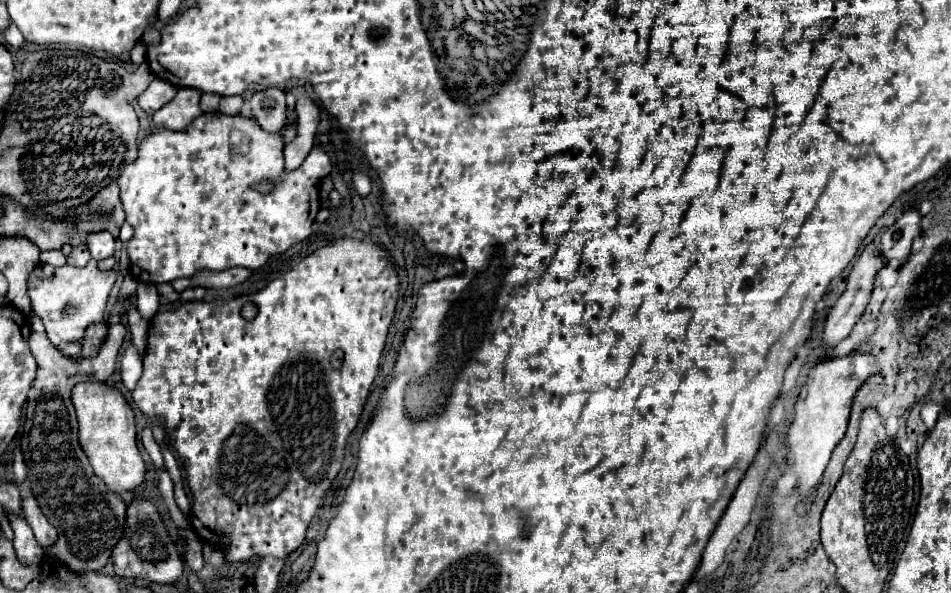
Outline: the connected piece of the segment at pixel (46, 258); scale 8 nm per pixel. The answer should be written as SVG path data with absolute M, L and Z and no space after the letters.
M44 251L44 253L40 255L40 261L42 261L42 263L56 265L56 267L60 267L60 265L66 265L66 263L68 263L68 261L66 261L66 257L62 255L62 251Z

